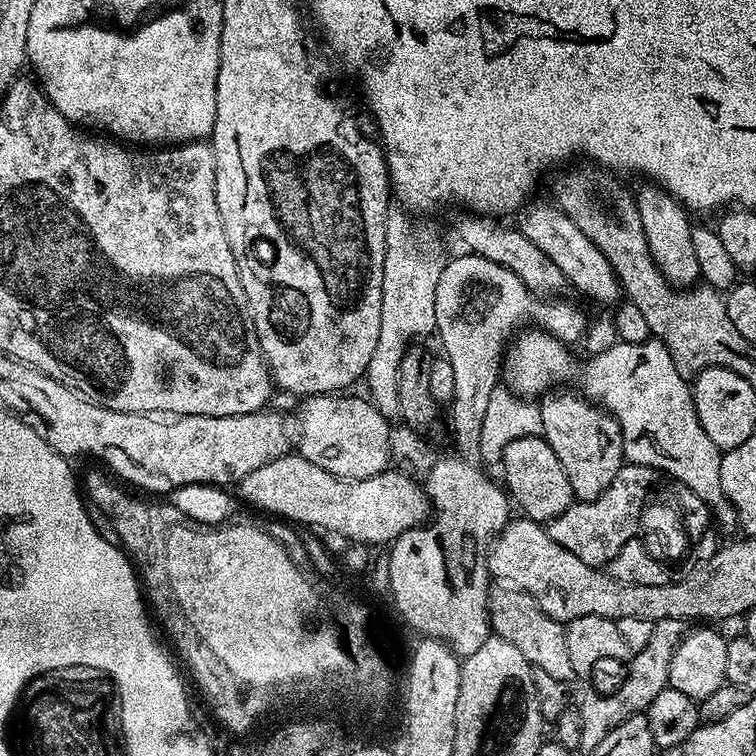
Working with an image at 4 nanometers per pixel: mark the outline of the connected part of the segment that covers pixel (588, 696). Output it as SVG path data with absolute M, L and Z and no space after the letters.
M678 618L655 621L650 630L650 642L646 642L646 646L642 646L642 650L635 653L627 665L628 677L613 692L608 692L605 696L588 692L578 701L582 714L582 740L579 747L581 753L591 754L594 746L598 746L598 742L602 742L602 738L606 738L606 734L610 734L614 726L622 726L622 722L626 722L632 716L647 713L654 698L658 698L660 691L668 687L670 658L674 658L674 650L678 650L685 635L685 621Z

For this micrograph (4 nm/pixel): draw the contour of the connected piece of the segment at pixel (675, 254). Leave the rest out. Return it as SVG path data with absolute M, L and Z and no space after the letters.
M644 182L640 189L635 189L636 209L642 222L644 237L648 243L648 252L652 255L652 261L656 263L658 271L667 278L668 283L673 286L692 286L700 280L700 271L698 270L698 258L694 255L694 238L692 230L693 221L690 222L689 213L679 200L674 199L666 189L660 187L655 182Z

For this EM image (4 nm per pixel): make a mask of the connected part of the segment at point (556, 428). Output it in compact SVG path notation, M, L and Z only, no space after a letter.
M548 394L539 401L540 413L542 414L542 426L544 427L543 443L546 445L547 451L552 452L558 462L562 462L562 470L566 474L566 478L570 478L570 486L572 487L572 495L576 500L593 500L598 498L598 494L602 494L602 490L606 490L606 486L610 486L610 482L614 482L614 474L618 474L618 470L626 463L624 458L624 439L620 433L620 427L615 418L604 411L599 404L592 403L591 400L583 395L575 394L576 396L552 396L556 394Z

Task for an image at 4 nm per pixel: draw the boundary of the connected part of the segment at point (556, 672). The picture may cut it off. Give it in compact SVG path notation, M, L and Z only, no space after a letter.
M511 586L496 587L488 594L488 622L491 631L499 639L510 642L510 646L515 646L533 668L546 670L546 674L559 680L571 681L573 675L570 654L566 651L565 625L546 615L529 592Z

